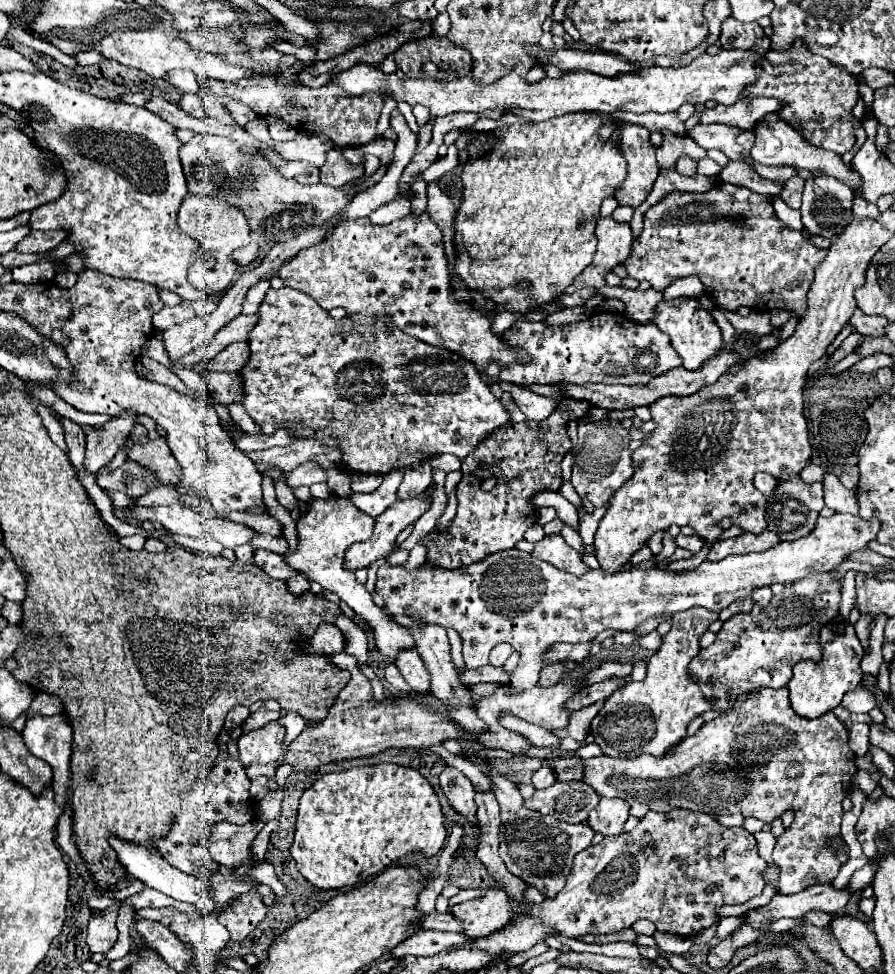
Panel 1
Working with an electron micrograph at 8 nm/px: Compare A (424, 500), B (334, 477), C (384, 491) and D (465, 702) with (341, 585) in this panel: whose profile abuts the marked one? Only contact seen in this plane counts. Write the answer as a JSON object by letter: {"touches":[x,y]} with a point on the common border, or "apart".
{"A":{"touches":[357,542]},"B":{"touches":[341,496]},"C":{"touches":[361,509]},"D":{"touches":[411,636]}}

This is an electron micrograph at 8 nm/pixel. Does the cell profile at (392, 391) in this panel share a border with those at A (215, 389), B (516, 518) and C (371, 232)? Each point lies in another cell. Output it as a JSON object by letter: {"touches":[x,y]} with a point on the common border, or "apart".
{"A":{"touches":[242,387]},"B":{"touches":[485,438]},"C":{"touches":[414,337]}}

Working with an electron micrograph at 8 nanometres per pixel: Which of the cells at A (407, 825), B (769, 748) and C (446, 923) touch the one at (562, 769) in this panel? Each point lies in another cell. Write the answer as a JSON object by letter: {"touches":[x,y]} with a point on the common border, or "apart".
{"A":"apart","B":{"touches":[582,769]},"C":"apart"}

